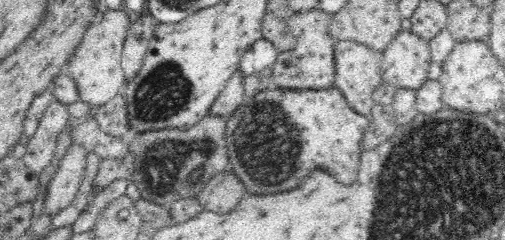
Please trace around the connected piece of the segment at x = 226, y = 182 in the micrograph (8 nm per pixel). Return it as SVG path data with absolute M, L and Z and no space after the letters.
M216 173L204 182L194 199L208 211L226 213L226 211L234 209L244 195L246 195L246 187L242 185L242 181L236 175Z

